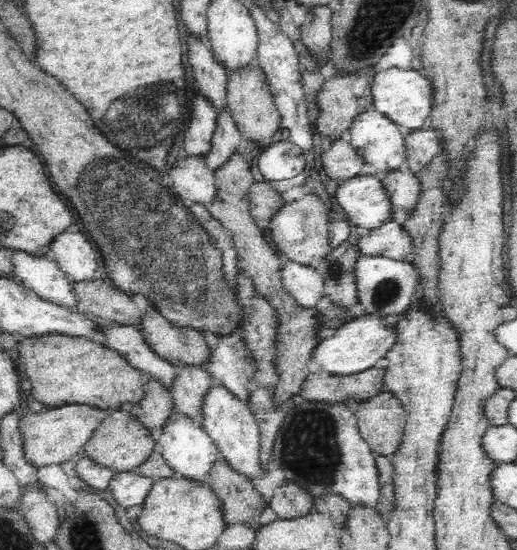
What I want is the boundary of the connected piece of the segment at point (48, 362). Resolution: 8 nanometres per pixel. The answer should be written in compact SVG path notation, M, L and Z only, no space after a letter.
M46 334L40 337L27 337L17 343L18 359L23 365L23 373L31 382L33 397L45 407L57 408L67 403L86 404L99 408L118 409L121 405L138 403L143 397L144 378L146 374L135 369L119 352L107 348L100 341L85 337Z

